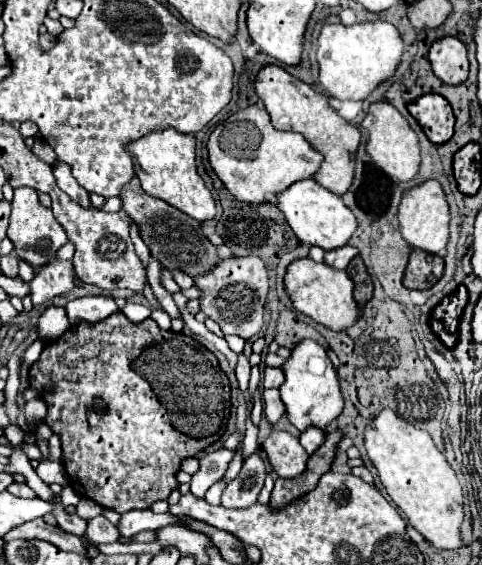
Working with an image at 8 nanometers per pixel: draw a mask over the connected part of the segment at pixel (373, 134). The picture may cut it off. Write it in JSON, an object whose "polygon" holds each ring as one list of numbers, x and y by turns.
{"polygon":[[388,101,372,103,362,121,362,129,368,131,368,141,366,141,368,155,384,173,388,173,388,177,392,177,392,181,410,181,418,173,420,165,418,137,394,105,390,105]]}

